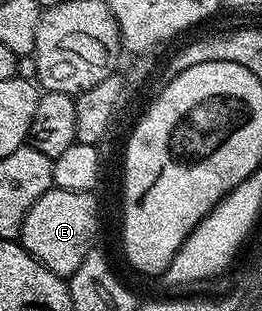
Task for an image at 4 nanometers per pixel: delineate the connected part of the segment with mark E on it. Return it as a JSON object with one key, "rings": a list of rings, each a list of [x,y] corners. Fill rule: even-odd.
{"rings":[[[56,188],[39,196],[23,220],[19,235],[21,247],[36,262],[68,280],[96,243],[93,241],[97,238],[97,202],[93,197],[90,192],[67,192]]]}

